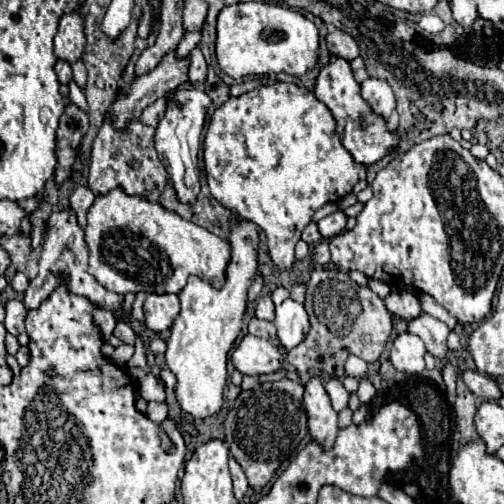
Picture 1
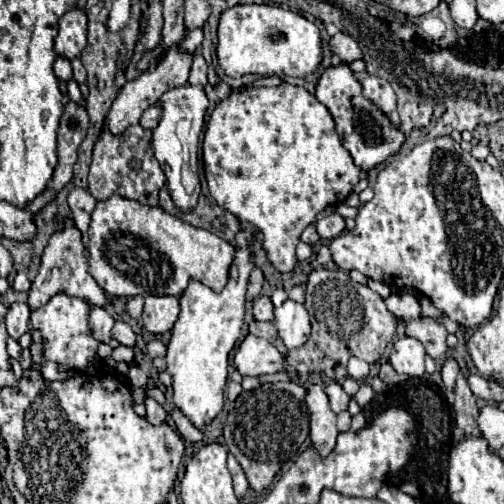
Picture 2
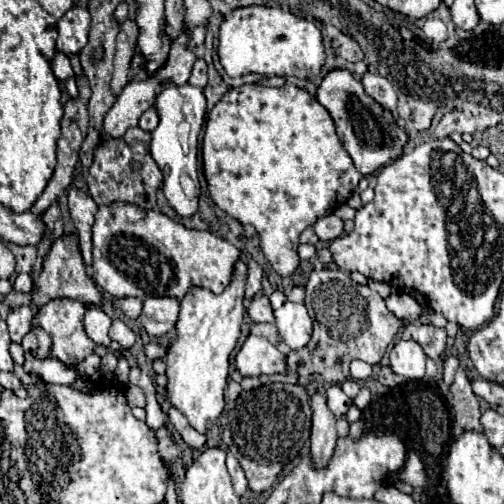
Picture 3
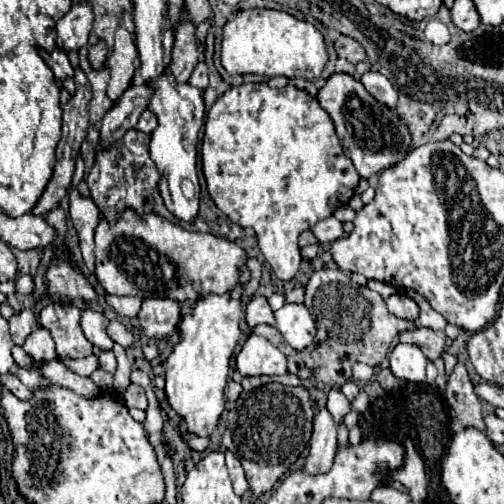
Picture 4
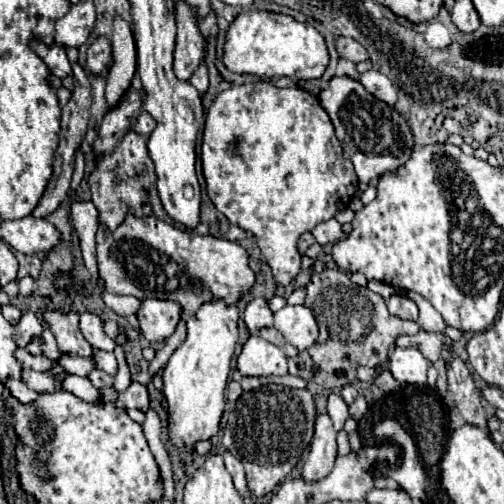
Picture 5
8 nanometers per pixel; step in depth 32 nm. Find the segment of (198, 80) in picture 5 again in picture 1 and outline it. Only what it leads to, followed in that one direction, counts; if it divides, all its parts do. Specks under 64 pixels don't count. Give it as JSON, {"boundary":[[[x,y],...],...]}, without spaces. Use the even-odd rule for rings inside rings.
{"boundary":[[[200,48],[190,52],[190,84],[204,84],[206,82],[206,60]]]}

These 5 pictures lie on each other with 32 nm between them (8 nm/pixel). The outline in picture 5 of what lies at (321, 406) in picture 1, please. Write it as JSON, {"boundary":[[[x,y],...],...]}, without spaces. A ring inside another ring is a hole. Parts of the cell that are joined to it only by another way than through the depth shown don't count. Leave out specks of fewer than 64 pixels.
{"boundary":[[[318,414],[316,432],[310,444],[310,454],[302,468],[302,478],[310,484],[326,478],[332,472],[336,460],[336,430],[328,414]]]}

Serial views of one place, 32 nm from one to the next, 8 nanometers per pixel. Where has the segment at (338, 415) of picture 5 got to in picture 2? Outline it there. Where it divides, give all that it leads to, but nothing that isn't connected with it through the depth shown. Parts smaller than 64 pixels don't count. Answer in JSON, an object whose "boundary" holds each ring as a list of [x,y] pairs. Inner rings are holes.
{"boundary":[[[328,382],[324,392],[328,394],[328,400],[330,400],[330,408],[334,414],[340,414],[344,410],[348,410],[348,402],[350,402],[350,396],[342,390],[342,386],[338,382]]]}

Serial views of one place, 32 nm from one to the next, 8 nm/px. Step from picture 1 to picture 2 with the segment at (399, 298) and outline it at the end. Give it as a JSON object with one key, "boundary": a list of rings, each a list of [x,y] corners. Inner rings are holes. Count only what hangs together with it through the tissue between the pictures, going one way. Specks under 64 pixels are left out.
{"boundary":[[[404,292],[404,294],[390,294],[386,298],[386,306],[388,310],[404,322],[412,322],[420,318],[420,302],[416,300],[416,296]]]}

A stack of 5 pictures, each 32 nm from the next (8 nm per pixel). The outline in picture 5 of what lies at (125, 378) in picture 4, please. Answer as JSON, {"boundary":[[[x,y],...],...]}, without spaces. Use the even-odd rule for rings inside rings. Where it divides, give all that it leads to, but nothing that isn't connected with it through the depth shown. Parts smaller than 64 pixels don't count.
{"boundary":[[[116,346],[116,350],[114,350],[114,354],[116,354],[116,358],[118,358],[118,374],[114,376],[114,390],[118,392],[118,394],[122,394],[128,386],[130,386],[130,370],[128,370],[128,364],[126,364],[126,358],[124,358],[124,350],[122,350],[122,346]]]}

